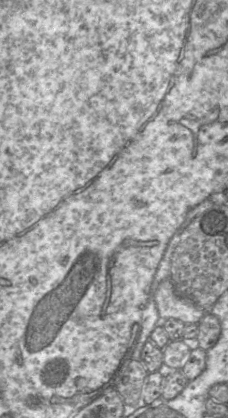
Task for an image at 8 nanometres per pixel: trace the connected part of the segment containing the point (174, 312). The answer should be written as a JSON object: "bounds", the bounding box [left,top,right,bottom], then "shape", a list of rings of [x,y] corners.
{"bounds":[155,278,207,324],"shape":[[[169,278],[160,282],[155,293],[155,302],[161,320],[173,318],[185,324],[198,324],[207,312],[180,296]]]}

